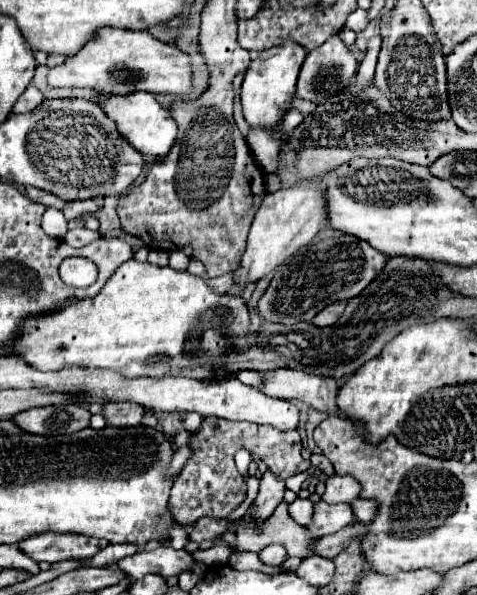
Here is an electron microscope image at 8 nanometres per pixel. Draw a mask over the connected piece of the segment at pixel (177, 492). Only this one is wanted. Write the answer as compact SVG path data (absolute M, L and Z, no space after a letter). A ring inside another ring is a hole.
M204 417L202 427L192 435L190 447L194 449L194 455L190 461L184 465L180 471L178 479L172 485L170 491L170 501L168 507L174 515L176 521L192 523L198 521L200 517L228 517L236 505L240 505L240 491L232 491L232 457L236 451L246 449L252 455L256 455L260 461L268 465L268 469L282 477L288 479L290 475L302 473L310 467L308 459L302 459L300 449L302 449L302 439L296 429L292 431L280 431L268 425L256 425L256 423L246 423L246 421L226 421L226 419L216 419L216 417Z

